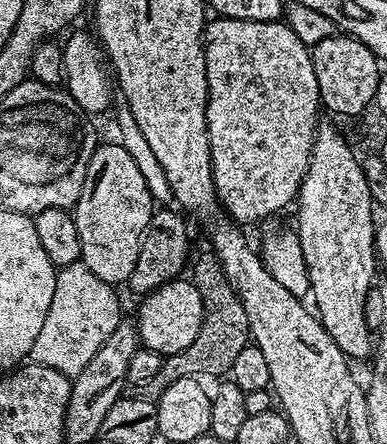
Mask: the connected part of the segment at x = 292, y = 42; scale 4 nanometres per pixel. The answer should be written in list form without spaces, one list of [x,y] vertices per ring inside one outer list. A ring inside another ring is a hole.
[[[224,16],[212,19],[203,30],[203,53],[205,54],[205,74],[207,75],[207,133],[209,134],[209,150],[213,162],[213,182],[215,193],[219,195],[219,202],[224,212],[232,220],[240,225],[255,224],[274,212],[279,212],[287,203],[294,201],[299,195],[299,187],[305,178],[305,170],[309,170],[311,151],[313,150],[313,138],[315,137],[315,126],[320,123],[321,101],[317,90],[317,74],[313,70],[311,61],[311,48],[286,22],[270,20],[269,22],[245,22],[237,18],[225,18]]]

